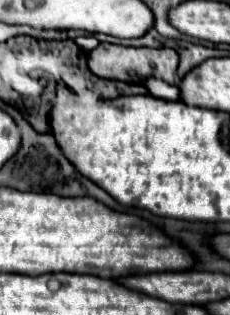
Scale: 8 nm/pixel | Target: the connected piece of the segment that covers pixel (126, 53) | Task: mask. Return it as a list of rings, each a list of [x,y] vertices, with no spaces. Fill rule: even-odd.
[[[99,44],[95,50],[89,52],[89,70],[99,76],[99,78],[109,78],[109,80],[121,80],[121,82],[135,82],[139,84],[141,80],[149,76],[157,76],[165,80],[167,84],[177,82],[177,66],[179,66],[179,54],[171,48],[125,48],[125,46],[115,46],[115,44]]]

